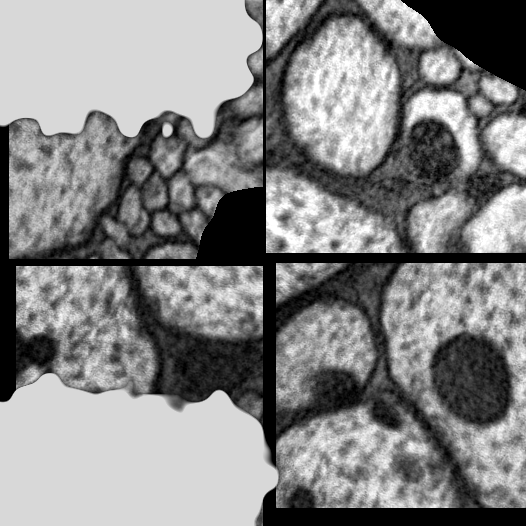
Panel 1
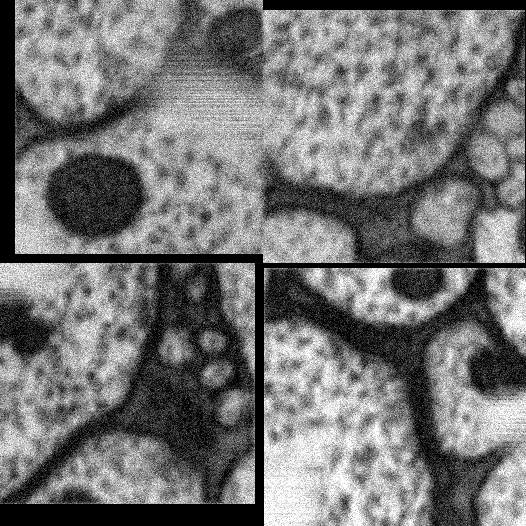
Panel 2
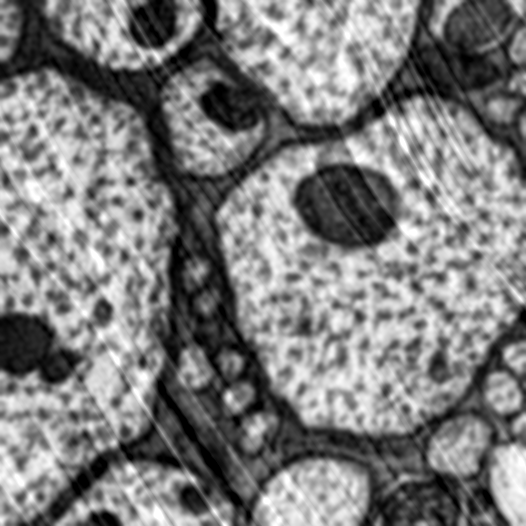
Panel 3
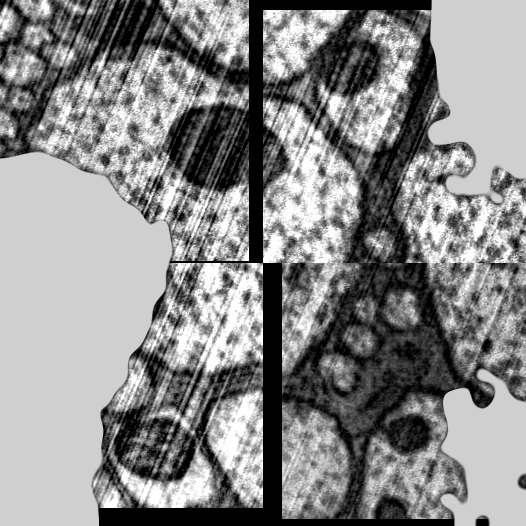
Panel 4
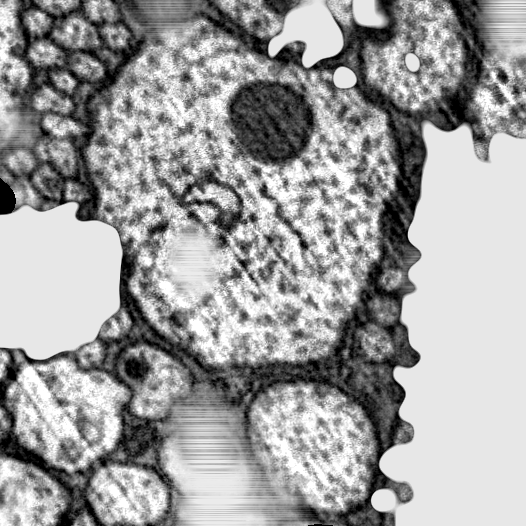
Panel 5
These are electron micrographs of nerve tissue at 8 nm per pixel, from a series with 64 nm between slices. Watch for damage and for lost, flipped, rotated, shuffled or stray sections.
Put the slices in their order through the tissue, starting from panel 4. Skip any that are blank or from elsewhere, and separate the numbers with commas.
4, 3, 2, 1, 5

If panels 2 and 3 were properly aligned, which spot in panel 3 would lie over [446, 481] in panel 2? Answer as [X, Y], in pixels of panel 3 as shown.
[185, 199]

